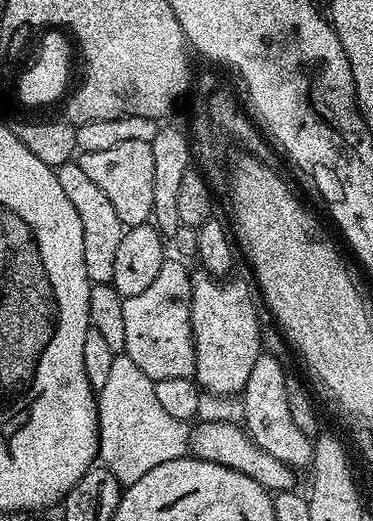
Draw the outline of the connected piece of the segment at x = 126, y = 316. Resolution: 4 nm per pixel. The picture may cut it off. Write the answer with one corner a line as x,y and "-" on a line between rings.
166,259
159,275
139,295
123,300
123,324
127,343
124,356
129,357
153,382
159,379
193,377
196,371
196,349
192,335
191,269
181,259

